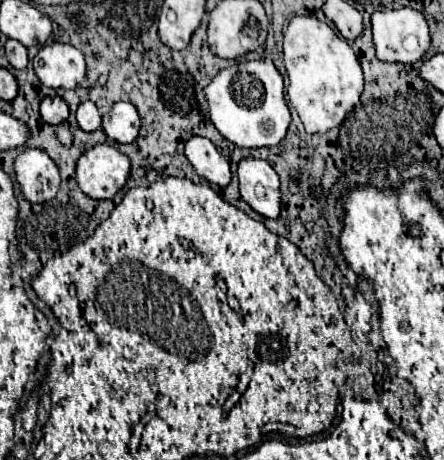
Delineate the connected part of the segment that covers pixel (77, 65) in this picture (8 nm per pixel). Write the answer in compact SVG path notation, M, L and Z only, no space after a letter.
M65 43L45 45L33 59L35 75L49 89L75 89L85 77L85 57Z

